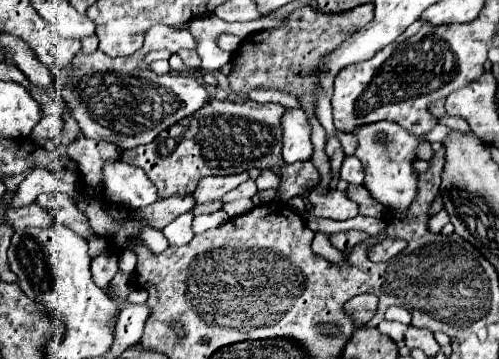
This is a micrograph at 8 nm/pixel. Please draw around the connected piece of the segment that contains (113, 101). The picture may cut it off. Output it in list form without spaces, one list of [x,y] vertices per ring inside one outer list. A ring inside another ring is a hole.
[[[155,25],[147,29],[145,43],[139,53],[131,57],[107,57],[103,51],[85,53],[79,51],[77,57],[65,67],[51,67],[59,95],[69,105],[71,115],[79,123],[85,137],[103,139],[115,143],[119,149],[133,149],[137,145],[147,145],[163,129],[175,125],[189,113],[201,109],[209,93],[197,79],[187,75],[157,75],[143,63],[145,55],[153,49],[170,47],[171,53],[179,49],[195,49],[195,37],[189,29],[171,29],[167,25]]]

